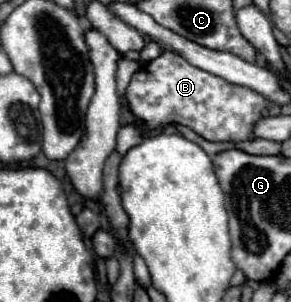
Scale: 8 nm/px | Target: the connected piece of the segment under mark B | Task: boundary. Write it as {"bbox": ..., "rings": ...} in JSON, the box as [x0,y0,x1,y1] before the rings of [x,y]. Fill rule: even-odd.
{"bbox":[117,51,267,157],"rings":[[[165,51],[161,57],[153,59],[151,63],[147,63],[145,67],[141,67],[137,73],[133,73],[131,77],[131,83],[125,91],[125,99],[127,99],[127,105],[133,113],[135,119],[139,119],[141,123],[137,125],[123,125],[117,133],[117,153],[121,157],[125,157],[125,153],[139,145],[143,141],[143,129],[163,129],[167,125],[173,125],[173,123],[179,123],[179,125],[185,125],[189,129],[193,129],[197,135],[205,137],[207,141],[245,141],[245,139],[253,139],[251,135],[251,129],[255,125],[255,121],[261,117],[261,111],[265,109],[267,105],[267,99],[259,93],[255,93],[253,89],[249,87],[243,87],[243,85],[233,85],[213,73],[207,73],[191,63],[187,63],[181,55],[173,53],[173,51]]]}

